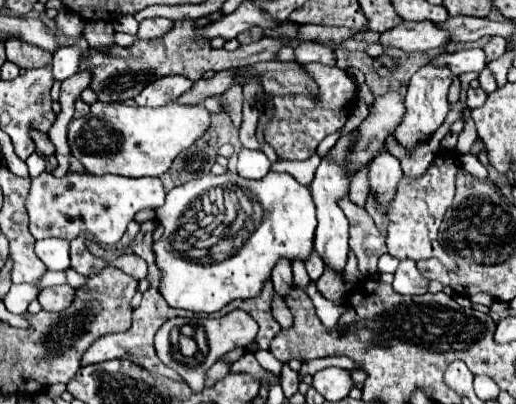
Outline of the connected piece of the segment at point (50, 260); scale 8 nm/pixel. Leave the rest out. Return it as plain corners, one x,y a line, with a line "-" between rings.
48,238
36,242
36,256
46,264
48,270
66,270
70,266
68,242
62,238

